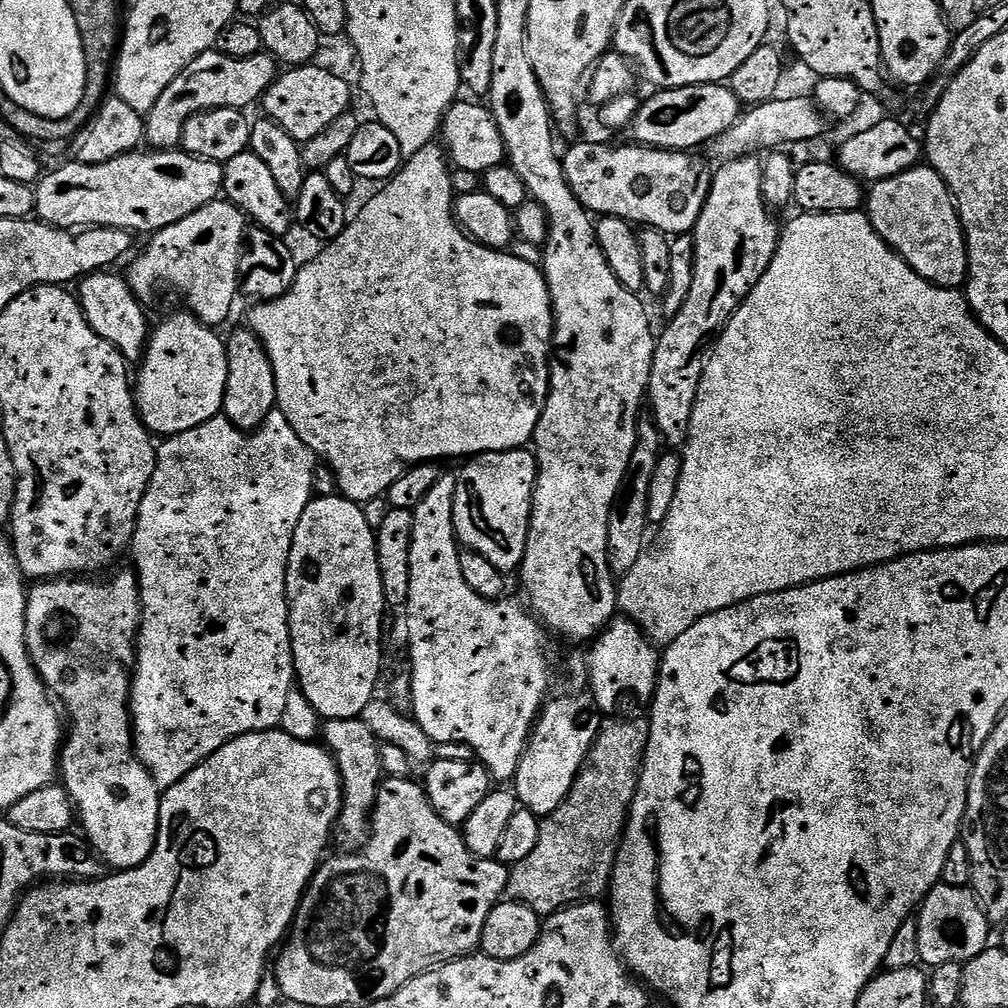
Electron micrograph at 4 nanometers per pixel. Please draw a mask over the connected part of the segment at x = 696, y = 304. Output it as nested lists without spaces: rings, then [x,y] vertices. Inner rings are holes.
[[[755,155],[744,156],[741,160],[729,160],[715,169],[710,186],[710,194],[706,198],[706,206],[698,218],[694,229],[696,242],[696,261],[694,262],[694,282],[690,282],[690,294],[686,294],[686,302],[676,316],[667,321],[664,333],[659,333],[654,362],[650,370],[650,382],[646,393],[647,403],[652,403],[650,419],[665,441],[676,446],[683,445],[688,438],[690,414],[694,410],[694,402],[698,398],[698,386],[702,382],[705,353],[700,353],[704,343],[711,341],[728,325],[729,318],[737,312],[740,304],[754,290],[754,286],[768,272],[770,262],[774,258],[776,248],[780,245],[781,225],[776,225],[773,213],[762,196],[762,164]]]

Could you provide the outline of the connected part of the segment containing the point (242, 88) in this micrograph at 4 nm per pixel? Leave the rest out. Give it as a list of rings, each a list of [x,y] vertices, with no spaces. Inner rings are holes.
[[[215,50],[204,52],[162,90],[158,102],[147,112],[144,139],[152,150],[176,150],[181,147],[184,127],[194,114],[210,108],[238,108],[248,110],[263,97],[264,91],[276,81],[278,62],[263,51],[250,58],[230,58]]]

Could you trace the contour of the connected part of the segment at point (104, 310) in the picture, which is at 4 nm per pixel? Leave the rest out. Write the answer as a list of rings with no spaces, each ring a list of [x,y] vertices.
[[[112,270],[92,272],[79,281],[80,309],[98,338],[106,338],[106,342],[118,349],[125,360],[140,362],[143,361],[150,335],[150,323],[148,324],[148,316],[144,313],[145,305],[133,294],[127,279],[123,275],[115,276],[114,273]]]

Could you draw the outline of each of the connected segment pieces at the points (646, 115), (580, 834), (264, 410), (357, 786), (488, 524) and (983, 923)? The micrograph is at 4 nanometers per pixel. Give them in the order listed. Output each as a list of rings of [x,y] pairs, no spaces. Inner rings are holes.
[[[695,84],[681,88],[665,88],[655,93],[649,100],[641,103],[638,114],[630,125],[631,139],[645,148],[672,148],[676,152],[700,150],[700,147],[718,139],[730,126],[734,126],[742,115],[740,99],[732,92],[731,87],[719,84]]]
[[[608,718],[603,725],[599,725],[595,740],[592,741],[592,748],[588,751],[588,757],[584,759],[584,765],[578,770],[574,786],[570,790],[570,794],[562,802],[562,806],[558,806],[558,810],[554,810],[549,816],[543,817],[540,822],[540,833],[538,834],[538,846],[534,846],[534,850],[526,858],[522,858],[522,862],[511,865],[508,874],[508,890],[506,893],[509,901],[517,904],[524,904],[530,910],[534,910],[537,916],[547,918],[570,904],[578,904],[581,902],[591,901],[593,898],[600,898],[600,895],[609,891],[612,883],[612,871],[614,870],[614,862],[616,855],[620,849],[620,842],[624,839],[624,830],[628,826],[628,813],[632,810],[632,803],[636,797],[636,787],[640,781],[640,766],[644,763],[644,751],[648,745],[648,726],[649,721],[644,718]]]
[[[247,326],[236,328],[229,336],[226,336],[226,347],[228,350],[228,377],[226,378],[222,415],[235,428],[251,433],[259,428],[261,422],[277,407],[274,366],[266,354],[264,344]]]
[[[363,718],[354,720],[329,720],[322,728],[322,743],[336,759],[340,771],[340,781],[344,787],[344,805],[340,808],[338,836],[356,846],[369,835],[372,823],[372,811],[385,779],[382,758],[380,757],[381,741],[366,726]]]
[[[512,448],[508,452],[484,452],[465,464],[456,476],[456,539],[467,551],[482,554],[498,571],[515,573],[526,554],[532,521],[532,496],[538,475],[535,455],[524,448]]]
[[[943,882],[928,891],[928,897],[918,909],[918,954],[920,964],[937,968],[946,962],[964,964],[989,947],[990,921],[975,892]]]

